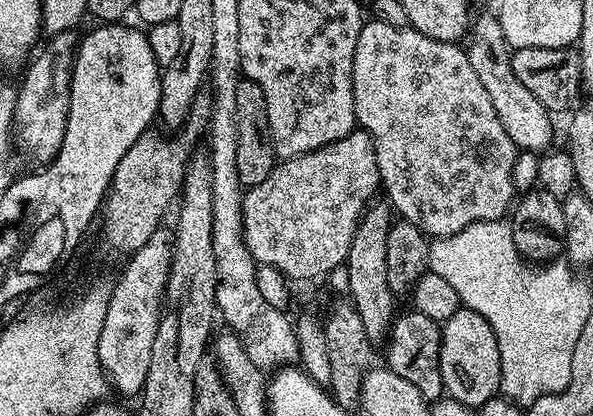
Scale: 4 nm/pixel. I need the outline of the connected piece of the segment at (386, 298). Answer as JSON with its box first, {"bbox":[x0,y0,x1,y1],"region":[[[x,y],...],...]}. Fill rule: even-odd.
{"bbox":[346,199,398,343],"region":[[[384,199],[373,200],[356,223],[346,262],[347,296],[358,311],[362,327],[366,327],[366,335],[373,343],[380,343],[380,340],[383,342],[391,334],[392,323],[398,313],[397,298],[390,291],[390,283],[386,283],[386,235],[390,235],[393,223],[394,210],[391,204]]]}

